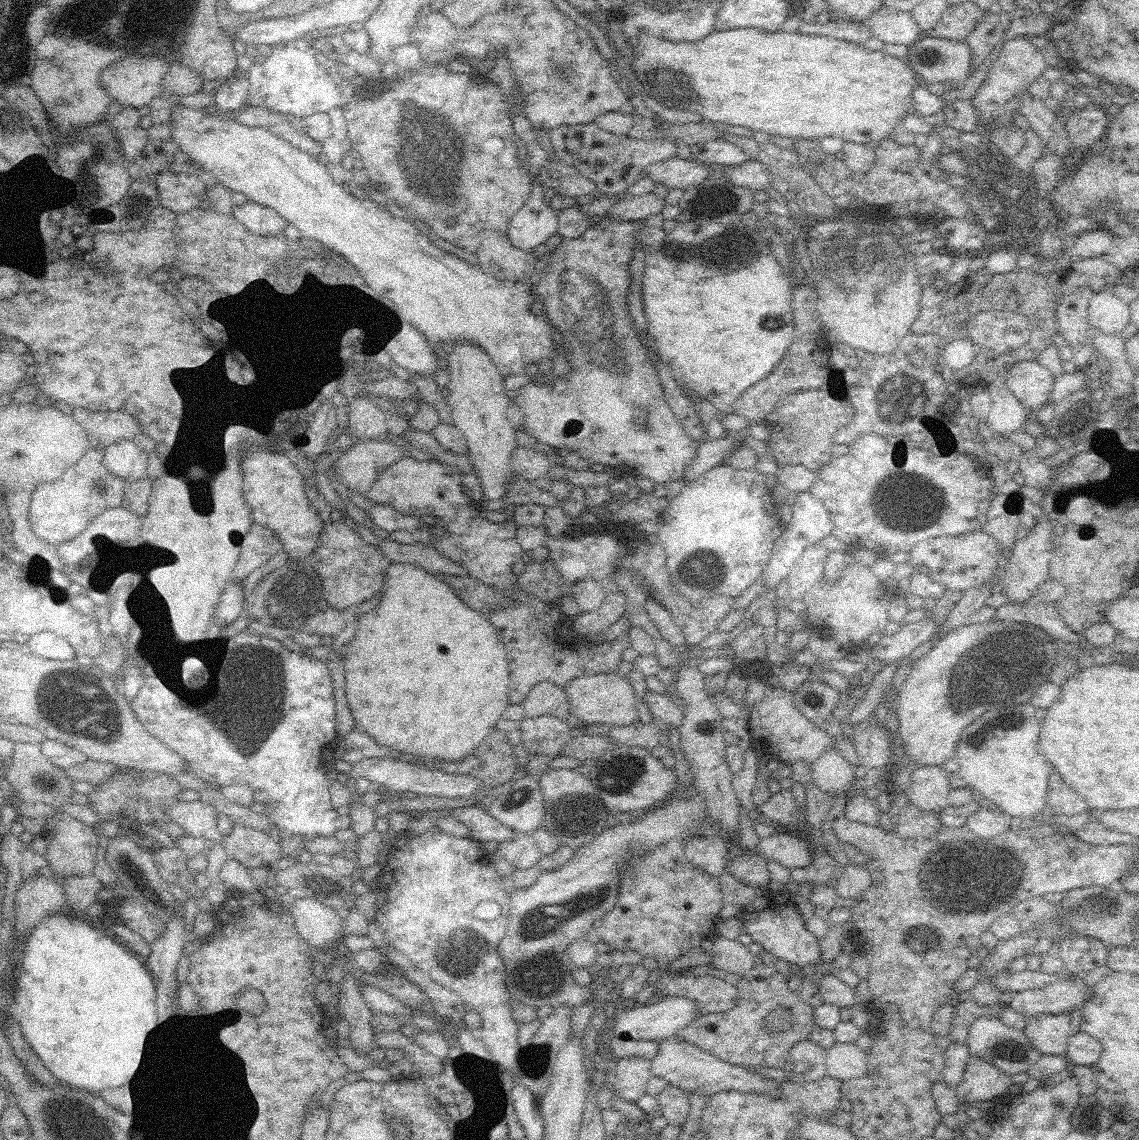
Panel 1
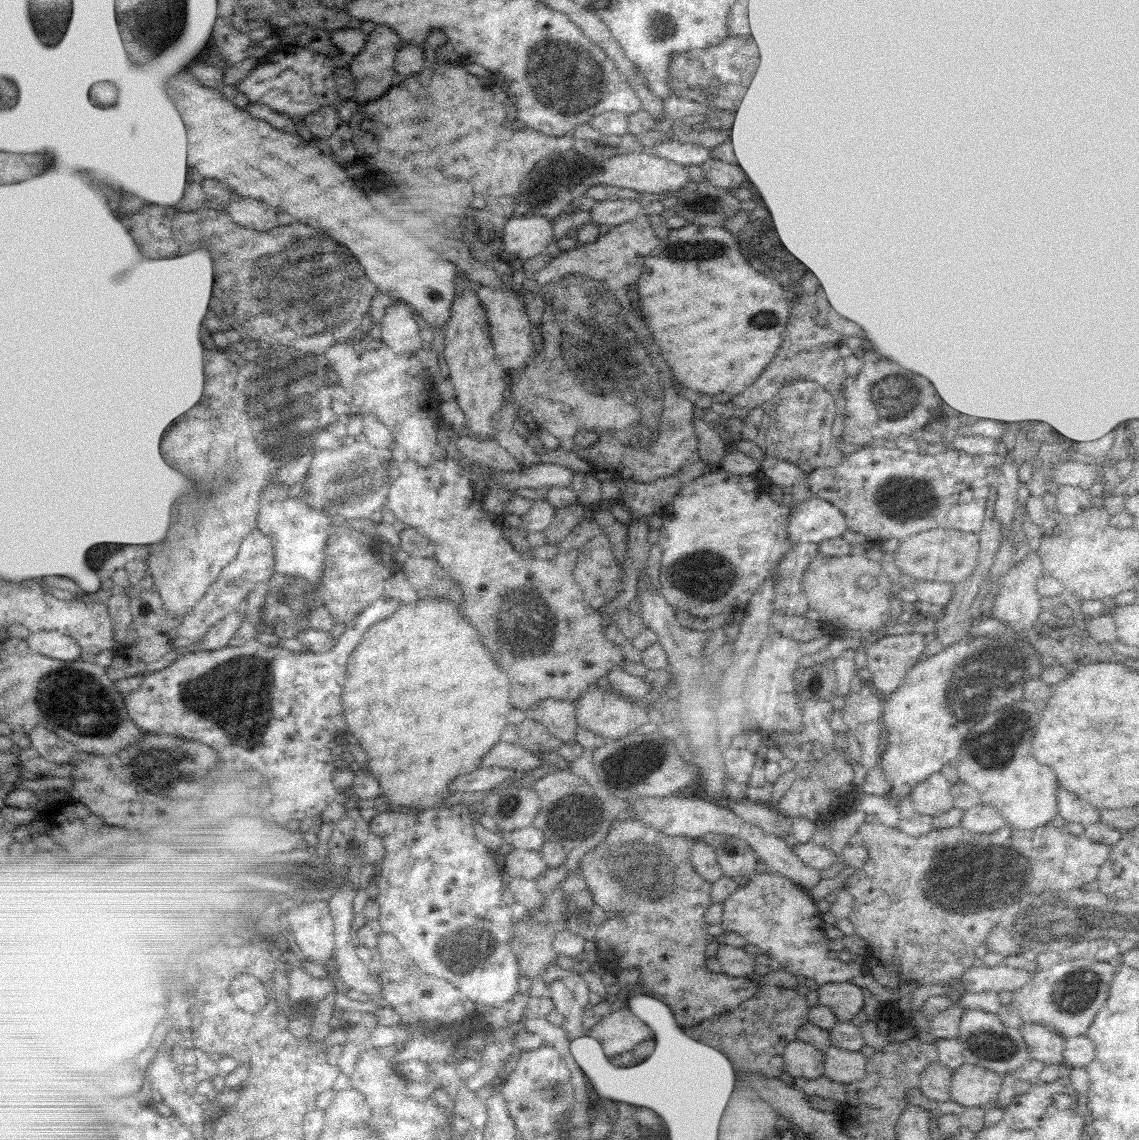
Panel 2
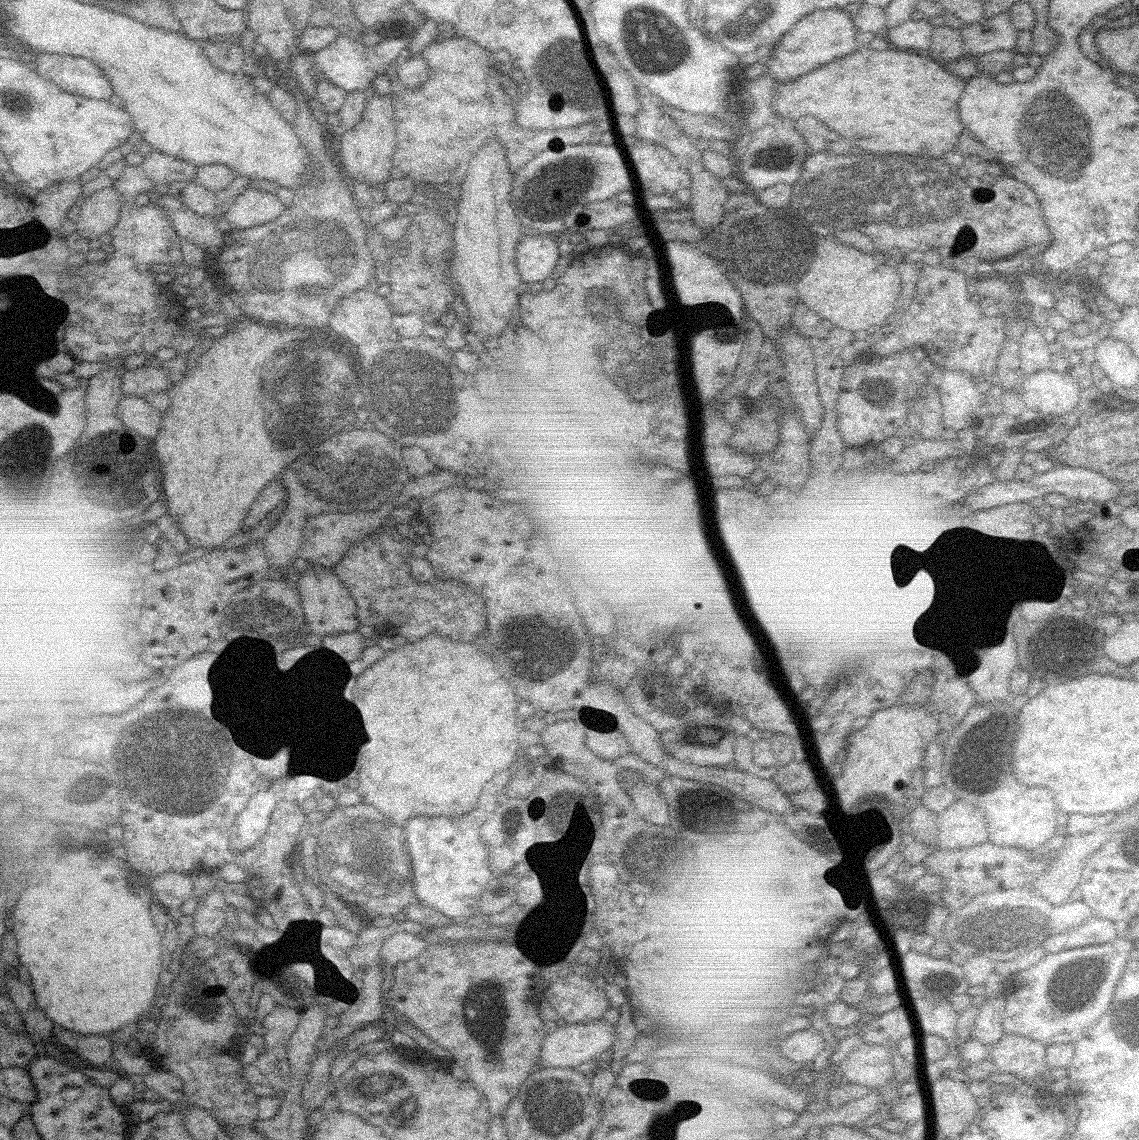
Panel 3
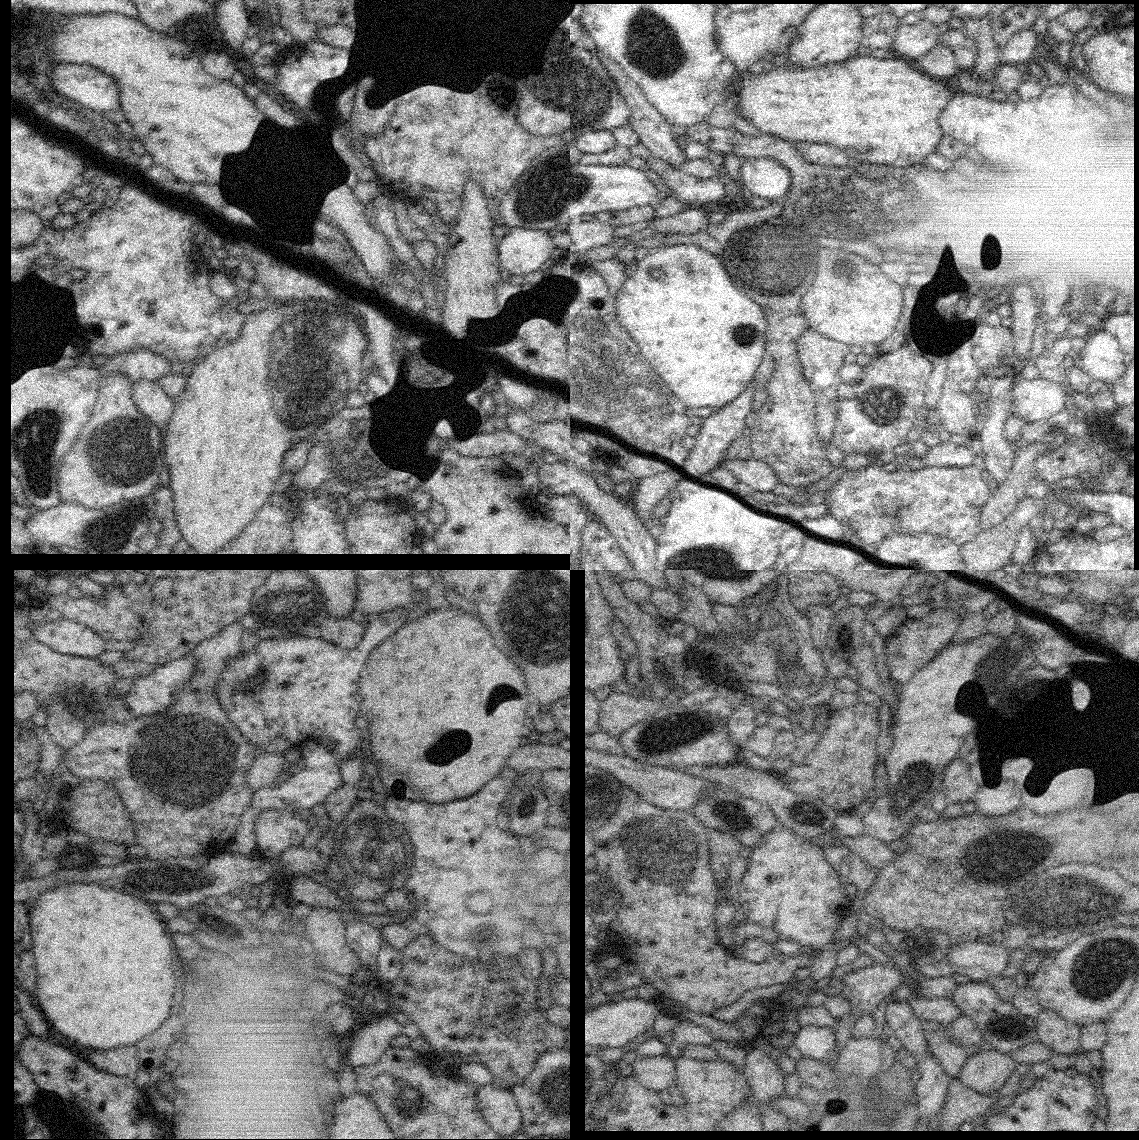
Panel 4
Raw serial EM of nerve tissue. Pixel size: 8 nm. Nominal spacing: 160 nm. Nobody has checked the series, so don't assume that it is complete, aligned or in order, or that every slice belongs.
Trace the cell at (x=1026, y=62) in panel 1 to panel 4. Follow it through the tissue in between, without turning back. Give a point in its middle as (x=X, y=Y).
(x=1022, y=48)

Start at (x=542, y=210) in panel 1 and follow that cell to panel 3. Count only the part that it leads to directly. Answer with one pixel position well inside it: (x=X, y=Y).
(x=537, y=256)

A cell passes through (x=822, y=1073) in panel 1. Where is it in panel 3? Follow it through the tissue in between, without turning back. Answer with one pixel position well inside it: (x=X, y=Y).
(x=802, y=1047)

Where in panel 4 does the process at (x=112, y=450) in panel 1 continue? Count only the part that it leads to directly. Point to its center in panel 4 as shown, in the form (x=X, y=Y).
(x=150, y=395)

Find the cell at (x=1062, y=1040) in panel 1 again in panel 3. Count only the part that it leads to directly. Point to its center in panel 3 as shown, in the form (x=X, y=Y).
(x=1016, y=1055)

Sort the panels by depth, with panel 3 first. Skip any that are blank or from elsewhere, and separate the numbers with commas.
3, 4, 2, 1

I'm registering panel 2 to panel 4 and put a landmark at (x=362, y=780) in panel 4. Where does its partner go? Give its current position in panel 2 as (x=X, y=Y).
(x=346, y=788)

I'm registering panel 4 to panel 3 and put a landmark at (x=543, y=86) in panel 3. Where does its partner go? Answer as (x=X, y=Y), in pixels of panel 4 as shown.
(x=537, y=86)

